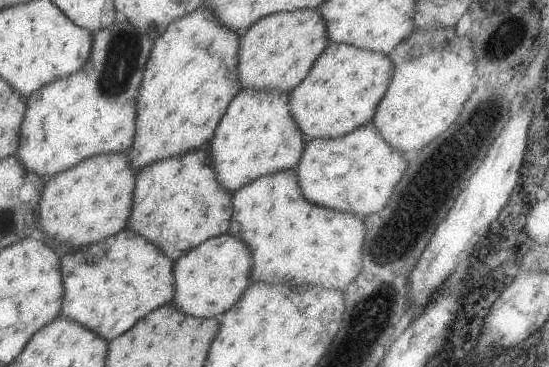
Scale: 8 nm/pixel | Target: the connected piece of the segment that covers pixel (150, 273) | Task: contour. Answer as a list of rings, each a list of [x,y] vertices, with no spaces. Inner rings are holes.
[[[128,228],[120,230],[112,238],[102,238],[97,243],[81,246],[80,251],[66,253],[60,262],[63,297],[59,314],[82,323],[82,326],[96,332],[100,338],[110,340],[122,334],[138,318],[172,300],[173,260]]]

